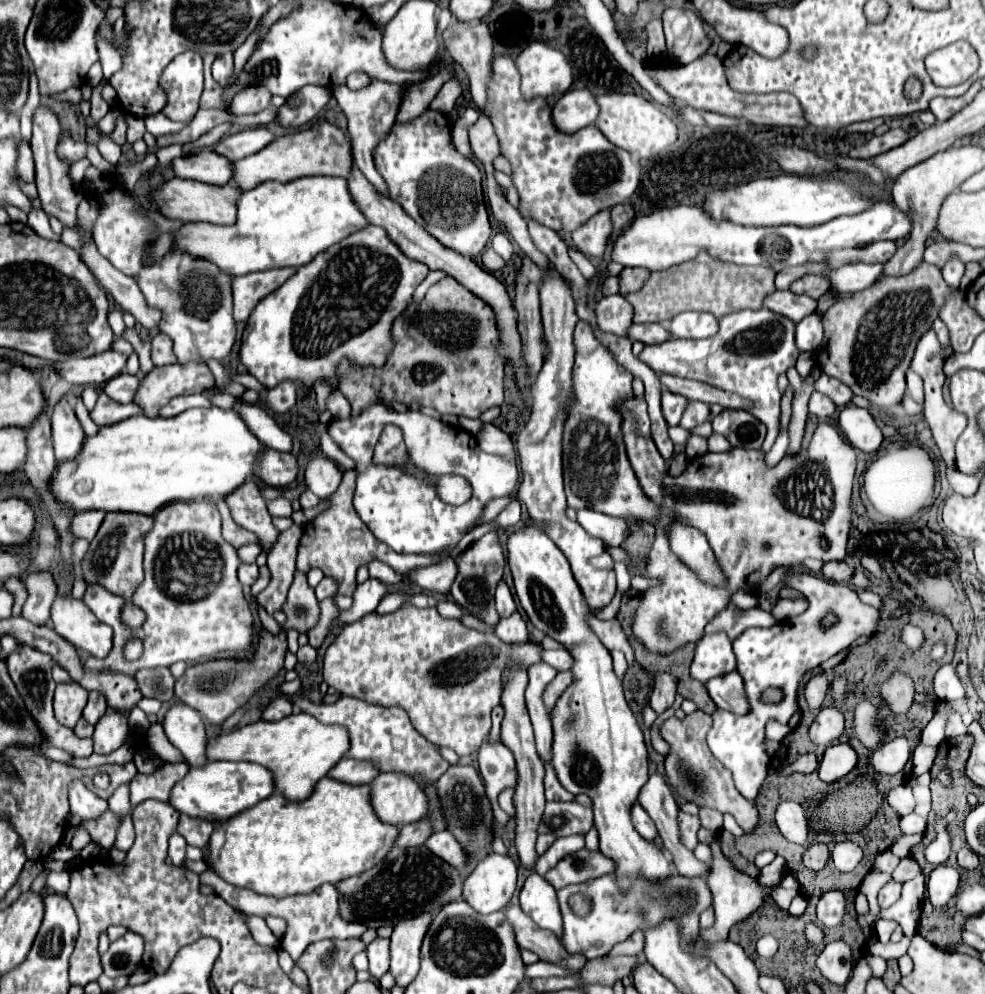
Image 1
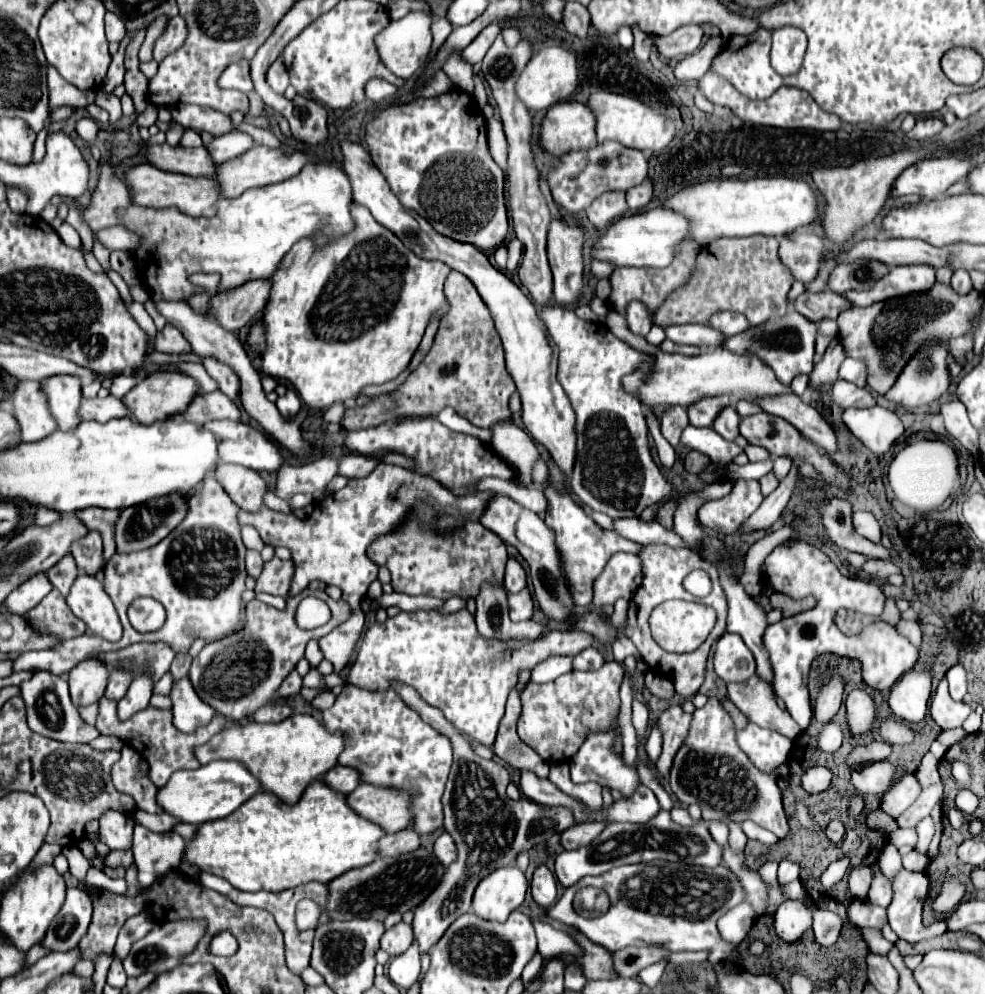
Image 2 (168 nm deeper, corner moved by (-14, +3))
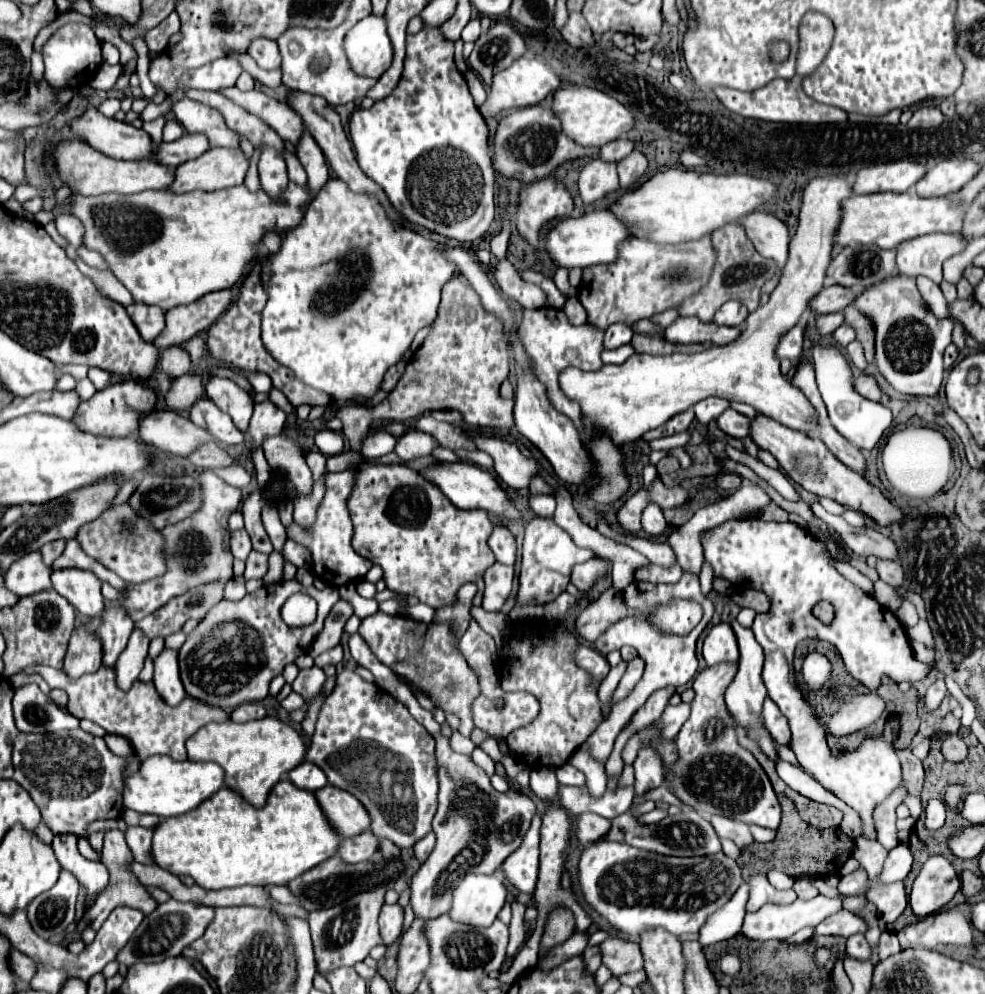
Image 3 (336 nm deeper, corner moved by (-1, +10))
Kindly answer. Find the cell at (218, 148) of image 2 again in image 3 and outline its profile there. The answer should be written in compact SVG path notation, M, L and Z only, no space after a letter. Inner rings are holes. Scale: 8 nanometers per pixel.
M184 134L182 138L178 138L178 140L170 142L170 144L162 142L154 150L152 156L156 158L156 162L160 162L164 166L176 168L176 166L204 154L206 148L210 148L210 144L202 134Z

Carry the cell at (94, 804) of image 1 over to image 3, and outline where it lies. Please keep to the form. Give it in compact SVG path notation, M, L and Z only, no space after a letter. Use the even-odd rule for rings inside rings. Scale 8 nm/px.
M106 832L106 838L104 838L104 850L102 850L102 864L108 868L110 872L110 882L106 886L106 890L96 898L94 906L88 910L88 914L84 916L84 920L78 924L78 934L82 932L84 924L90 922L94 930L98 930L104 920L108 918L108 914L116 908L116 906L130 906L130 908L136 908L140 910L142 914L150 914L156 910L158 902L148 894L148 890L140 884L140 880L134 876L134 872L130 870L130 864L134 862L134 856L124 840L124 832Z

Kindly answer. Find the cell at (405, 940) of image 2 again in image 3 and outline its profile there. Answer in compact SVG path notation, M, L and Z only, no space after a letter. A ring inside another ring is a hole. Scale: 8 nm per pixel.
M384 904L380 912L380 934L390 946L400 934L402 934L402 922L404 922L404 910L400 904Z

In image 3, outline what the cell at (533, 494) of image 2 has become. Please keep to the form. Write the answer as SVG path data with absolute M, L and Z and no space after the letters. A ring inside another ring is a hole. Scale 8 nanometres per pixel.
M536 494L536 496L528 496L530 508L534 514L538 516L552 516L556 510L556 498L550 494Z

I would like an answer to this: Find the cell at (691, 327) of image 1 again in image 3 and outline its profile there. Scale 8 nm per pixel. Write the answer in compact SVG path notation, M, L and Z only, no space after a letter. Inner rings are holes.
M730 300L718 310L718 314L714 316L714 322L722 324L722 326L742 326L746 316L748 316L746 306L742 306L736 300Z

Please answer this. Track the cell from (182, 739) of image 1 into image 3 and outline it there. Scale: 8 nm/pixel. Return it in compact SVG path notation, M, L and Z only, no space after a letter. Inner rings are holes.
M164 648L154 658L154 686L158 694L172 706L186 698L184 686L178 674L178 652Z

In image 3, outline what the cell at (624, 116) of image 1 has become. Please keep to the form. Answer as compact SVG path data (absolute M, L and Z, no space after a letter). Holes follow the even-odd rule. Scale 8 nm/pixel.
M566 86L554 92L552 112L562 124L562 132L580 146L604 146L614 138L624 136L634 126L634 116L612 96L588 88L588 86Z

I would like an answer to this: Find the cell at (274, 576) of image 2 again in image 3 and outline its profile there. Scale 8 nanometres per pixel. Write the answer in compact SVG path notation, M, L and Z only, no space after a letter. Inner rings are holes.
M252 550L248 560L246 560L246 572L244 572L244 578L246 580L252 580L252 578L262 578L268 570L268 556L262 554L262 552L256 552Z

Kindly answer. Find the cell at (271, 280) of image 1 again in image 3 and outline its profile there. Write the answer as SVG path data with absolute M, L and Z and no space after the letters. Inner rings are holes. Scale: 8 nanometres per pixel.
M230 290L210 292L192 304L176 306L166 312L166 326L152 344L156 348L170 348L176 344L184 344L198 332L208 330L228 306L230 306Z

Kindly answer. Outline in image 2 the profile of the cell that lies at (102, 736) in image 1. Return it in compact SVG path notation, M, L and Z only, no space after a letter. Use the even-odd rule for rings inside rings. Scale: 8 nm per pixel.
M139 677L139 681L133 681L127 697L117 703L117 715L121 721L131 719L137 711L143 711L149 707L149 699L153 695L153 685L147 681L147 677Z

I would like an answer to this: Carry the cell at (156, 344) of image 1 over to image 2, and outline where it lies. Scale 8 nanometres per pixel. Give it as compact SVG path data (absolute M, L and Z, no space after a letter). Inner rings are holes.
M165 325L165 329L161 333L157 333L155 349L161 351L161 353L169 353L169 355L185 355L185 353L191 353L189 341L173 325Z

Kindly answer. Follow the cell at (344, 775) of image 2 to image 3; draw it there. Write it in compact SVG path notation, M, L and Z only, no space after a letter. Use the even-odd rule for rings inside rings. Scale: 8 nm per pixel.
M302 762L298 764L294 770L288 772L288 780L302 788L302 790L310 790L310 792L316 792L320 790L322 786L326 786L326 776L322 774L322 770L310 762Z

